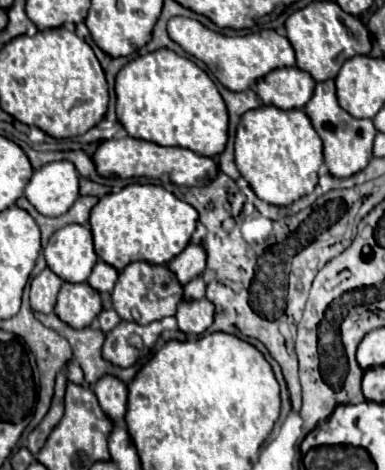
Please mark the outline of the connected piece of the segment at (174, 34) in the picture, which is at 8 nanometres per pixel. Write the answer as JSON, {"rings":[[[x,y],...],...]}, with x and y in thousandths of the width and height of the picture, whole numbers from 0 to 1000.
{"rings":[[[447,36],[447,45],[436,45],[436,74],[483,113],[530,130],[540,138],[540,147],[561,160],[561,168],[603,194],[649,189],[675,164],[686,164],[706,147],[758,143],[769,134],[753,87],[743,79],[722,74],[712,62],[681,62],[681,70],[660,66],[660,70],[644,70],[629,79],[587,79],[587,74],[571,74],[571,70],[530,57],[509,40]]]}

